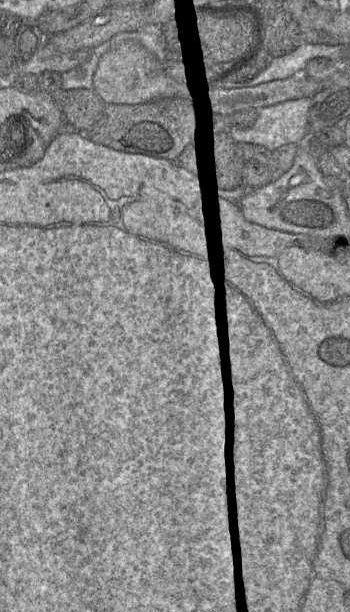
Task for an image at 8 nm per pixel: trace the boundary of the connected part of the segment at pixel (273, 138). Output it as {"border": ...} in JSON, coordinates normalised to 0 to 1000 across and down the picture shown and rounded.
{"border":[[[869,158],[843,163],[823,163],[789,172],[751,175],[731,201],[711,209],[671,206],[663,217],[689,234],[734,235],[774,247],[820,237],[863,237],[883,222],[880,185],[891,175],[891,158]]]}

